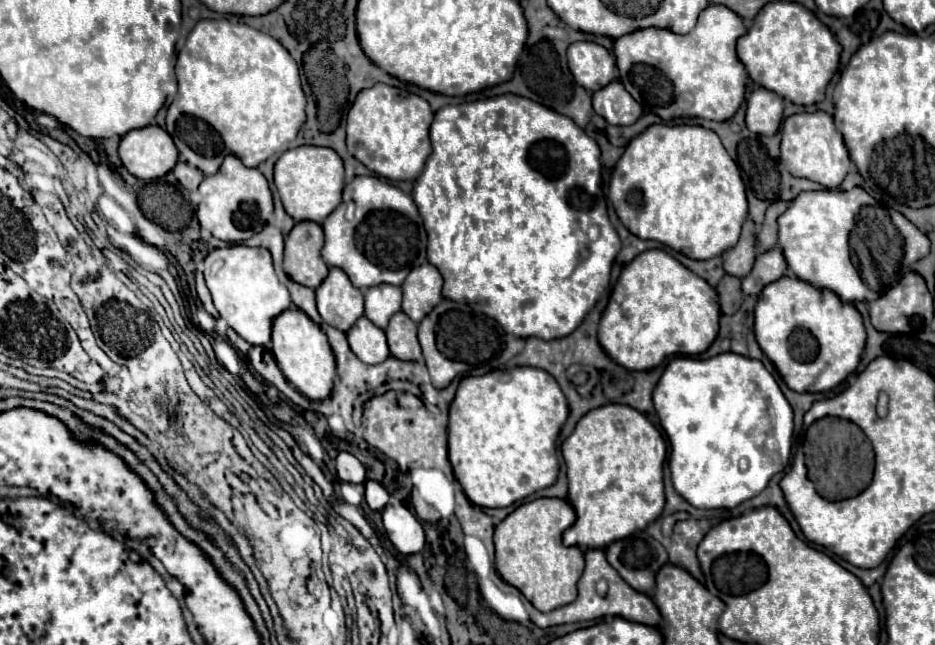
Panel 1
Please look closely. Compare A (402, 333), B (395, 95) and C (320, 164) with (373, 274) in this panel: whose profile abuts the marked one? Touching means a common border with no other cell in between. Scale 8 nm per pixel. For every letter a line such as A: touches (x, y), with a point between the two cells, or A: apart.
A: apart
B: touches (383, 177)
C: touches (338, 205)

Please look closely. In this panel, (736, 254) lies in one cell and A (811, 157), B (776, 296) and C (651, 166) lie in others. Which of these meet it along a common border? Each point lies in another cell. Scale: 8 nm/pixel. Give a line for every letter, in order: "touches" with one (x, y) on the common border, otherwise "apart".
A: apart
B: apart
C: touches (739, 236)

